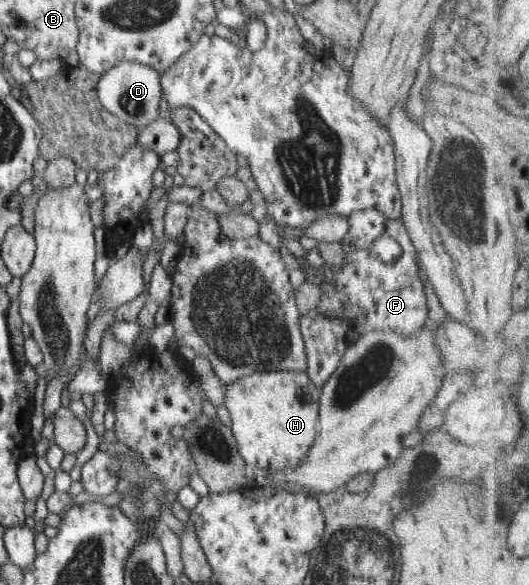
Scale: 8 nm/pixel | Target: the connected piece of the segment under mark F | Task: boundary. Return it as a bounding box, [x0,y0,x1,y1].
[299,209,429,389]

